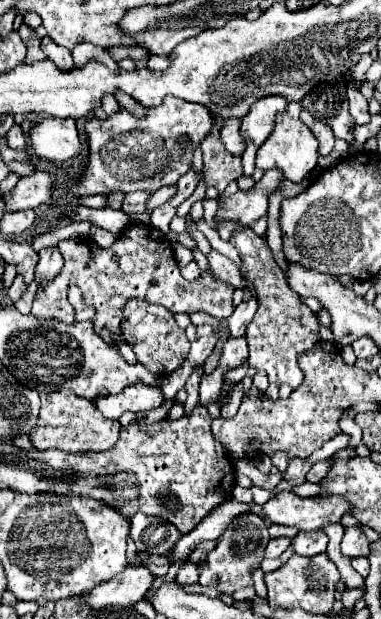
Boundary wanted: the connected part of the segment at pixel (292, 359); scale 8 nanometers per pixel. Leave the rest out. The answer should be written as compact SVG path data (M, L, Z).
M241 228L231 236L231 244L237 248L241 260L243 260L243 276L247 280L253 280L257 290L257 314L247 326L247 344L249 344L249 368L255 368L259 372L265 372L269 382L281 386L289 384L291 388L301 386L303 382L303 370L299 368L299 354L311 350L319 342L319 318L315 312L311 312L301 296L293 292L285 280L285 274L277 266L277 262L271 256L271 250L265 242L265 238L257 236L251 228Z

